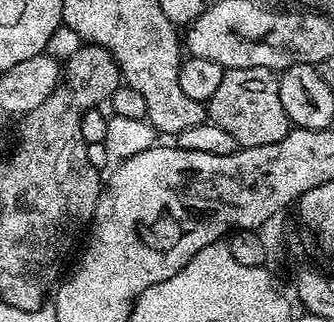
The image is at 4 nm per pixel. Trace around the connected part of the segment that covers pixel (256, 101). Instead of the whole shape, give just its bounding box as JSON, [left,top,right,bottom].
[208,69,292,148]

